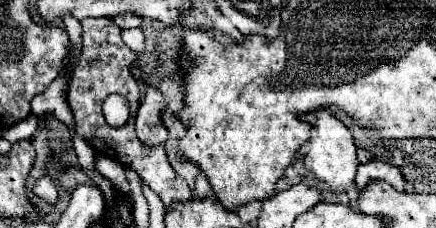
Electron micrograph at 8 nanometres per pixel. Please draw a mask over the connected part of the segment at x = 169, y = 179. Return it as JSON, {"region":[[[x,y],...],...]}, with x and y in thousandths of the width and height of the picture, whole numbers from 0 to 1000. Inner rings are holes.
{"region":[[[250,75],[195,83],[195,92],[186,92],[186,110],[190,110],[190,224],[177,250],[181,268],[172,285],[172,311],[167,311],[163,364],[158,364],[158,399],[154,399],[154,452],[172,513],[177,592],[186,592],[218,662],[227,662],[227,680],[264,689],[278,724],[310,741],[319,759],[319,776],[369,864],[369,882],[378,890],[378,917],[388,917],[397,882],[438,873],[443,846],[438,846],[433,811],[388,724],[378,645],[374,636],[337,645],[310,592],[310,496],[319,469],[319,364],[296,320],[296,285],[314,259],[314,241],[282,189],[278,118],[268,118],[259,101],[259,83],[250,83]],[[255,408],[282,417],[300,461],[300,513],[296,513],[291,548],[278,566],[250,557],[232,496],[232,452]]]}

